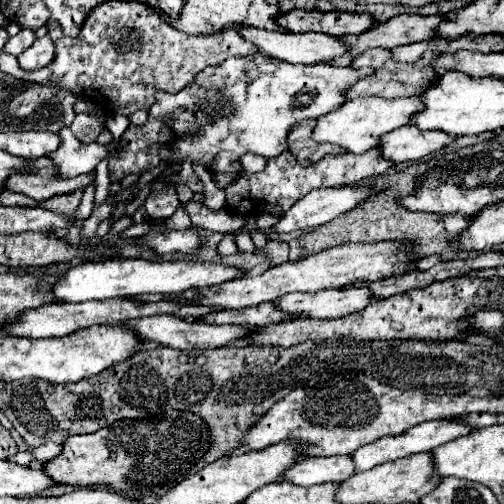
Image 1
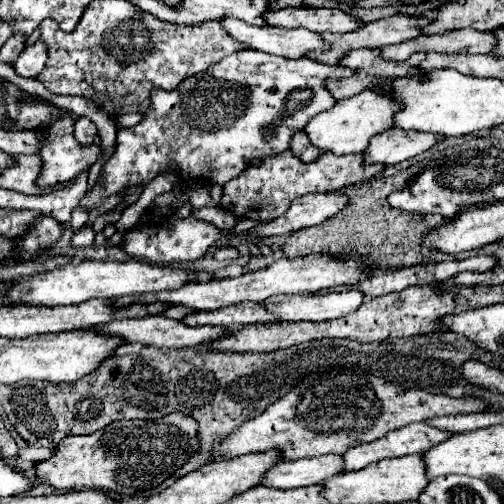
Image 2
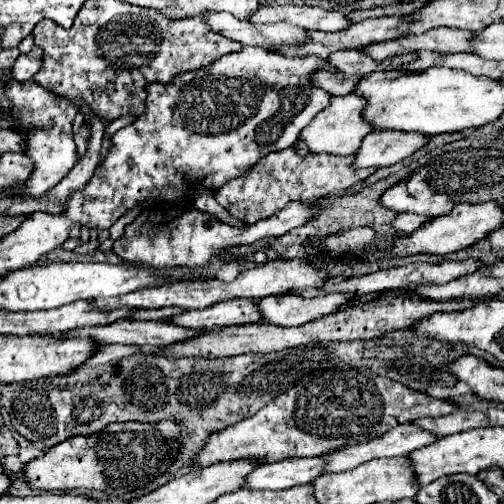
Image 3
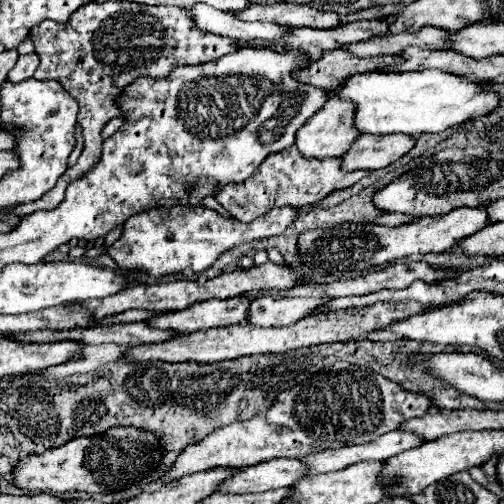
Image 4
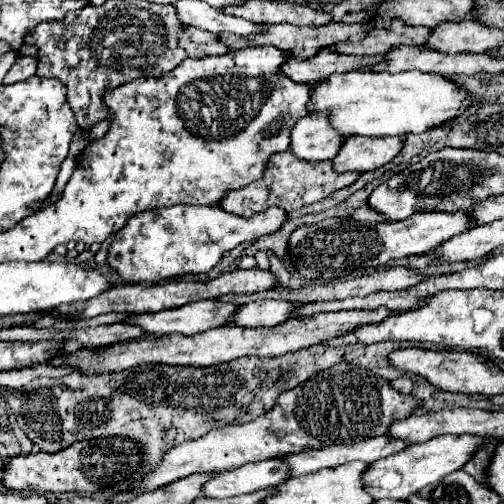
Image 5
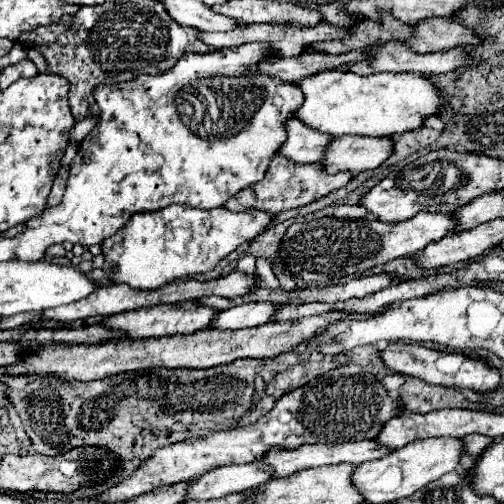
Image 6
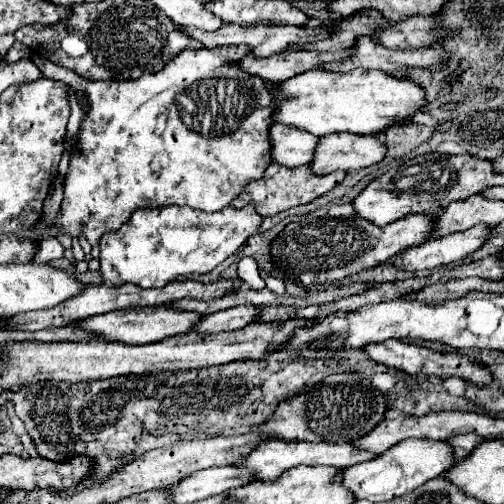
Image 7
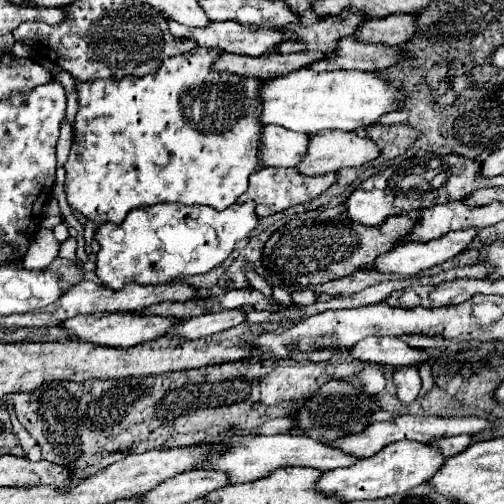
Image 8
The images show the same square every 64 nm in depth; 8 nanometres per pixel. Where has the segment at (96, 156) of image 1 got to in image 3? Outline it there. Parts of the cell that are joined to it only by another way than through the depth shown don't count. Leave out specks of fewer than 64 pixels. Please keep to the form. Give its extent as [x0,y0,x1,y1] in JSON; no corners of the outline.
[6,80,80,196]

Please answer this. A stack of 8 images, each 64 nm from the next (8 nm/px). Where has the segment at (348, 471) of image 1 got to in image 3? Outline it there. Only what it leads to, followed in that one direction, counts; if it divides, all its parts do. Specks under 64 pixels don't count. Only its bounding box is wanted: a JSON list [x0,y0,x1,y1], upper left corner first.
[246,456,324,490]

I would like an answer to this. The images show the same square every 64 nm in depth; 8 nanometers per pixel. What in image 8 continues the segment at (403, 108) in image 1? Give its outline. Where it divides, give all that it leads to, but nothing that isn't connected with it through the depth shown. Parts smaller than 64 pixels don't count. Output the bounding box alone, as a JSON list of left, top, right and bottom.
[260,126,310,166]

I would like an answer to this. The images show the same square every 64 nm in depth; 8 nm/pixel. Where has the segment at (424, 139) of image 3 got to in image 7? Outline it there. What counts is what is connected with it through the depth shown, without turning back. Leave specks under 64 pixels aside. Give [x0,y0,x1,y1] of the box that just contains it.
[312,134,386,174]

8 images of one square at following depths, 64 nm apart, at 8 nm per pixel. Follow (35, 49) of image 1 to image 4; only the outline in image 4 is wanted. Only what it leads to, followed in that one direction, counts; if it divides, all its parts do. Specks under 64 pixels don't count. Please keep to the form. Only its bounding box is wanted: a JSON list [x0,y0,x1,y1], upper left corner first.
[8,52,38,82]

